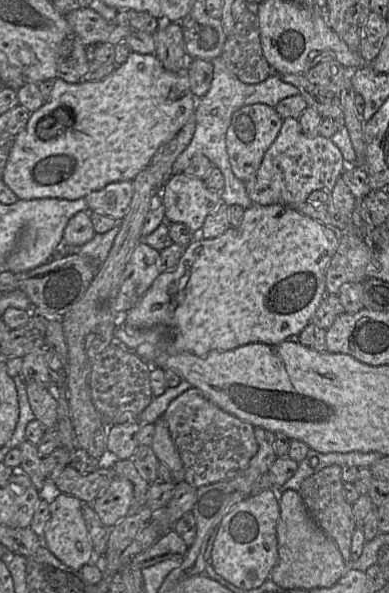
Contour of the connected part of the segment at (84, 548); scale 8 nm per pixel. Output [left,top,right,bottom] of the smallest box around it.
[43,491,95,570]

